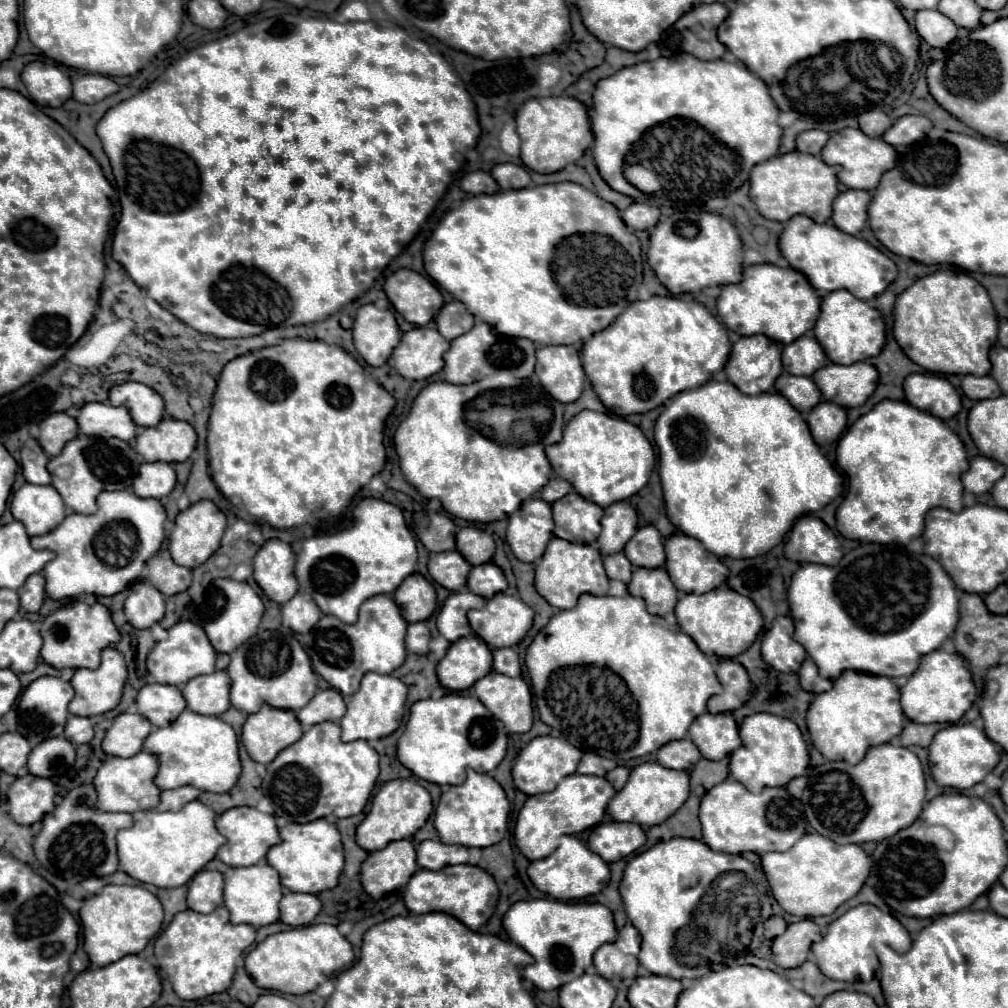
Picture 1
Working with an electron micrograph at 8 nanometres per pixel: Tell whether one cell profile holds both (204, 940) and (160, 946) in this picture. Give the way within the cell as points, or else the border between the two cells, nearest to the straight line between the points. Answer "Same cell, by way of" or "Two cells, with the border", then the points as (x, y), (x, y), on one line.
Same cell, by way of (196, 947)

